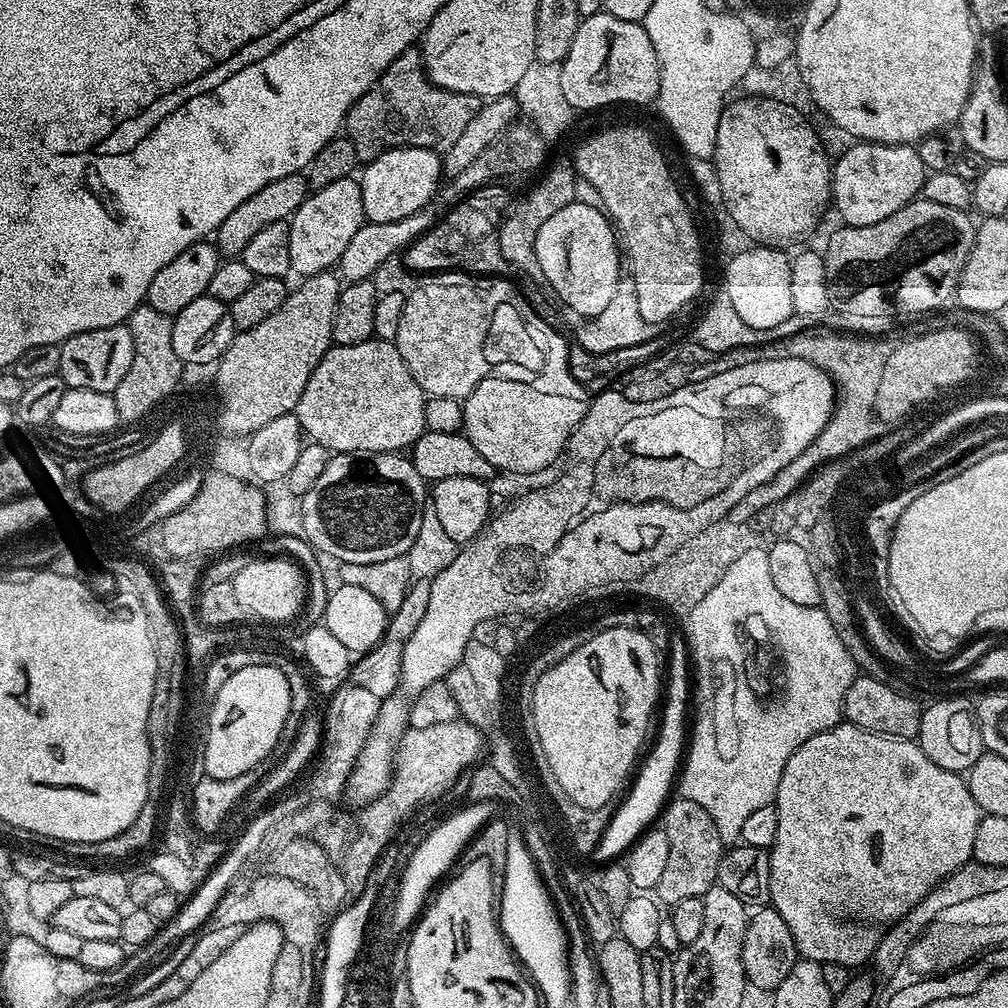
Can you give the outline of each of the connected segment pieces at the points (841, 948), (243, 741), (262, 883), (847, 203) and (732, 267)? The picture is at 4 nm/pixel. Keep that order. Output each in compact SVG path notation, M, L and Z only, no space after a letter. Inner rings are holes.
M847 722L835 724L822 734L814 734L814 738L810 738L793 754L790 762L786 762L786 770L782 770L782 782L778 782L774 803L778 814L778 835L774 837L770 849L771 907L782 914L782 922L790 926L796 951L803 959L817 960L820 964L838 962L853 970L871 961L878 942L882 942L886 930L890 930L896 920L910 914L910 910L914 910L914 906L918 906L918 902L930 894L935 884L940 884L951 872L972 860L974 834L982 815L970 794L967 779L959 772L951 772L930 762L916 740L899 740L897 736L884 736Z
M270 664L246 666L223 682L221 689L211 697L211 706L206 712L208 730L204 735L204 772L216 779L236 778L266 759L282 731L286 714L291 706L291 686L287 674Z
M258 874L242 890L241 881L235 880L228 887L226 894L211 912L207 929L227 926L259 923L262 920L276 921L284 932L285 941L298 946L302 954L303 970L306 974L312 972L312 962L316 946L320 944L324 932L324 917L321 912L321 902L310 900L309 893L301 885L286 877L270 874Z
M855 142L831 165L832 200L849 228L874 226L921 195L926 170L911 144Z
M748 246L731 257L724 272L722 291L730 294L738 318L754 330L770 330L770 326L782 326L794 315L794 302L790 299L791 259L779 248Z

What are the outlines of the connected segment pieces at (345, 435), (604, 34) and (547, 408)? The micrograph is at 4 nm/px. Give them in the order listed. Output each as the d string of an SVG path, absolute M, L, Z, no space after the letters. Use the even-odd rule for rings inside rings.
M375 338L358 346L333 346L318 362L295 415L300 420L300 431L311 443L326 446L333 454L342 452L394 452L411 449L417 438L426 431L424 426L424 392L414 382L402 354L391 340Z
M603 10L593 16L583 17L574 34L574 42L570 42L570 54L566 54L561 64L561 82L567 101L576 110L604 108L607 104L644 104L647 100L655 101L660 95L660 63L654 42L650 42L650 34L646 34L643 23L614 18Z
M491 376L482 382L463 401L463 435L474 442L474 450L486 458L501 473L542 470L559 459L557 449L582 422L585 401L562 398L562 394L546 394L517 380Z

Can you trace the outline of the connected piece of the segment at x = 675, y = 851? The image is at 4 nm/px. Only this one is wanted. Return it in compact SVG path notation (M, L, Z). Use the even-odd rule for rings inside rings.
M672 798L662 809L662 827L670 838L670 859L666 861L662 878L658 878L656 883L655 899L661 905L671 906L686 898L704 897L706 890L716 883L718 862L726 851L724 839L718 834L718 826L714 826L714 818L710 818L698 802Z

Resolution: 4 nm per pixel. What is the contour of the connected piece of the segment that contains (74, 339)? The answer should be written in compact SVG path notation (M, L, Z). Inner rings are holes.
M127 323L79 332L61 340L59 345L62 362L58 374L67 387L78 390L98 390L109 394L115 392L118 382L122 382L134 359L134 338L130 338Z

